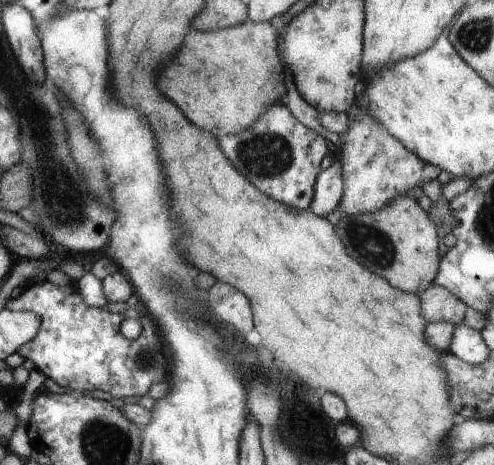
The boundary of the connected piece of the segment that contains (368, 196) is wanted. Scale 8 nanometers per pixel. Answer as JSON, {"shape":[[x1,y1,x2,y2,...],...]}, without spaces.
{"shape":[[358,102,346,112,349,125,342,133,339,149,339,161,343,174,343,195,339,210,346,216,356,212,374,213,386,207,399,195,404,195,411,188,418,188,425,182,436,179,441,170,425,163,411,153,397,138,394,138,379,122,358,106]]}

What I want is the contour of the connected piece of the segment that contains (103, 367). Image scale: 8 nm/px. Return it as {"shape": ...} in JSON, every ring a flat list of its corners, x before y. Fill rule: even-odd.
{"shape":[[50,281,29,282,16,299,6,302,9,311,32,311,39,316,41,325,37,335,20,346,17,351,21,356,32,360,35,368,46,374,68,391,94,392,102,390,120,399,124,396,147,396,152,384,166,380,166,354,164,342,158,334,158,326,150,316,141,316,142,331,138,338,126,339,120,333,120,324,125,319,124,313,111,312,106,307,89,307,76,290,76,285,59,287]]}

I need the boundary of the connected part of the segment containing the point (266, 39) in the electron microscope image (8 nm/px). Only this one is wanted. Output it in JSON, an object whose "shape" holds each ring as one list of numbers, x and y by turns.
{"shape":[[249,18,246,19,240,26,228,27,217,31,199,31,190,30,188,36,186,36,186,42,182,46,182,50,176,54,176,58,166,66,166,70,160,74,160,80,158,80,158,88,186,114,186,118,196,124,198,128,206,130,206,132,212,132,216,138,220,136,228,136,228,134,240,134,244,130,248,130,248,126,252,126,252,122,256,122,260,115,263,115,268,110,269,106,276,104,286,104,287,90,284,85,284,76,286,74,285,66,283,62,279,61,279,52,277,51,277,34,274,26,270,22,253,23]]}

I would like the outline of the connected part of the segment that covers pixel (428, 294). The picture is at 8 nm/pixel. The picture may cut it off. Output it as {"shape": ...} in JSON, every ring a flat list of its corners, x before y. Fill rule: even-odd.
{"shape":[[434,283,418,296,421,315,427,323,444,321,459,325,463,322,466,304,443,286]]}

